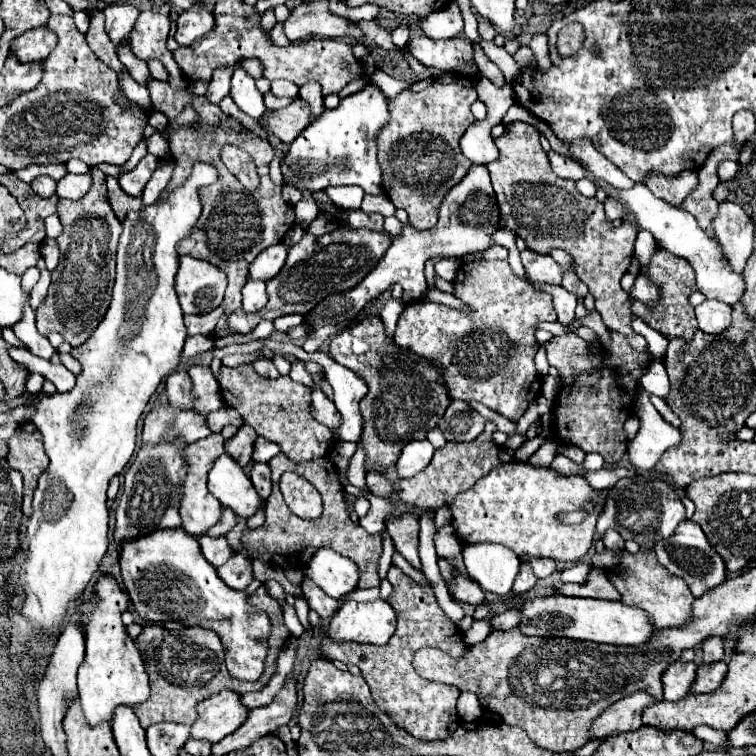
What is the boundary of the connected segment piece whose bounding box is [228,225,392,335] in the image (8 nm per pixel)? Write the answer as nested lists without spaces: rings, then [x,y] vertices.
[[[340,225],[332,233],[320,237],[306,233],[300,239],[300,243],[288,249],[286,265],[282,267],[282,271],[266,283],[268,305],[252,315],[244,311],[234,311],[228,317],[228,327],[238,335],[246,335],[252,333],[252,329],[260,323],[260,319],[274,321],[276,317],[288,313],[298,313],[298,315],[310,313],[328,295],[356,287],[378,265],[378,261],[388,251],[390,243],[392,237],[386,233],[378,233],[370,229],[352,229],[348,225]]]

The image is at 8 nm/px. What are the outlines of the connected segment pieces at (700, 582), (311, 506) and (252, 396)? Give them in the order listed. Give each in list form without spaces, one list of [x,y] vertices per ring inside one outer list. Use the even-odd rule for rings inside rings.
[[[692,521],[680,523],[680,527],[676,527],[672,537],[656,543],[654,545],[654,553],[656,553],[656,559],[672,575],[678,575],[678,577],[682,577],[688,583],[688,587],[690,587],[694,597],[700,597],[702,593],[718,587],[726,579],[726,565],[724,565],[724,561],[714,551],[714,547],[706,541],[706,535],[702,533],[702,529],[696,523],[692,523]]]
[[[284,473],[280,489],[290,511],[302,519],[316,519],[322,515],[322,499],[312,483],[298,477],[296,473]]]
[[[250,365],[240,367],[220,367],[218,383],[222,389],[224,403],[240,413],[244,423],[248,423],[258,435],[280,445],[286,457],[294,463],[312,461],[324,457],[334,447],[334,437],[328,427],[318,423],[312,413],[312,391],[306,385],[294,383],[290,377],[264,379]]]

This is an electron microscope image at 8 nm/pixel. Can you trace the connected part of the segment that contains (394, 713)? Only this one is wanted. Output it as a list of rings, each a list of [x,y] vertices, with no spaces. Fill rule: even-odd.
[[[394,565],[388,571],[388,581],[392,583],[394,591],[387,601],[396,611],[396,623],[398,623],[392,639],[380,647],[360,645],[360,643],[328,643],[328,639],[322,639],[320,651],[330,659],[360,667],[362,677],[370,685],[376,705],[382,711],[386,711],[394,719],[394,723],[404,731],[408,731],[412,737],[426,739],[426,741],[444,739],[460,725],[460,717],[456,711],[456,701],[460,697],[460,691],[456,691],[456,687],[428,681],[416,675],[412,667],[412,659],[414,659],[414,653],[424,647],[442,649],[454,659],[460,657],[466,649],[466,645],[462,643],[462,631],[456,629],[456,625],[440,609],[432,593],[432,587],[418,585],[414,579],[404,575]]]

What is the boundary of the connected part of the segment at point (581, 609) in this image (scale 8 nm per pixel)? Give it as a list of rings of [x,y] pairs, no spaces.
[[[552,593],[546,597],[532,597],[522,607],[522,619],[518,623],[522,635],[536,637],[568,637],[594,643],[612,643],[612,645],[640,645],[652,637],[656,629],[640,609],[626,605],[622,601],[604,601],[604,599],[582,599],[566,597]]]

